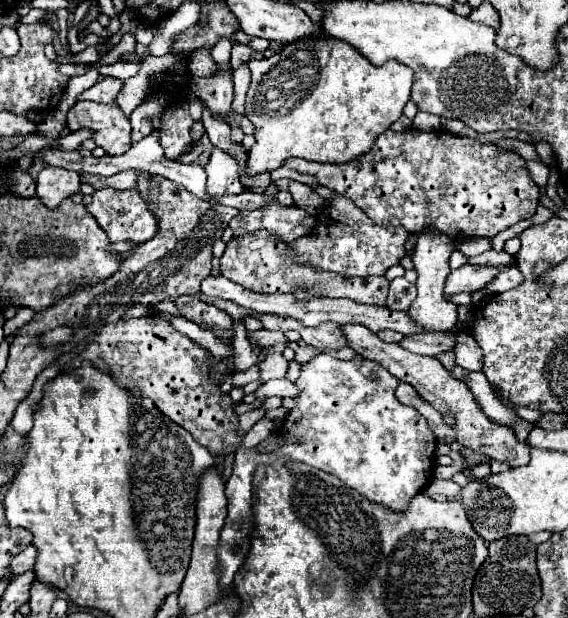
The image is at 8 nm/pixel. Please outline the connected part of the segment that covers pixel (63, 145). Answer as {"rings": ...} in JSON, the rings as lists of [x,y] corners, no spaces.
{"rings":[[[77,131],[77,133],[69,133],[67,137],[59,137],[57,147],[61,151],[73,151],[79,143],[83,143],[85,139],[89,139],[89,131]]]}

